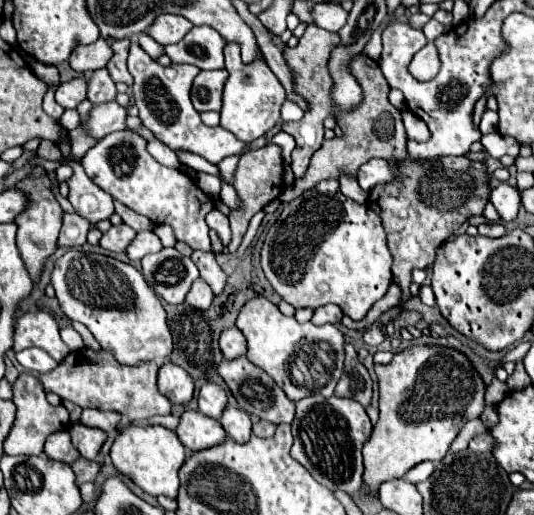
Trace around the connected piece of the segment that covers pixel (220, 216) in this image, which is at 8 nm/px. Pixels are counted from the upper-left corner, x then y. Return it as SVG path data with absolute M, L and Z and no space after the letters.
M219 209L209 211L209 213L207 213L207 225L209 225L211 229L215 229L215 231L221 235L223 245L229 243L231 231L229 231L229 221L227 221L227 215L225 215L225 213L221 213Z

